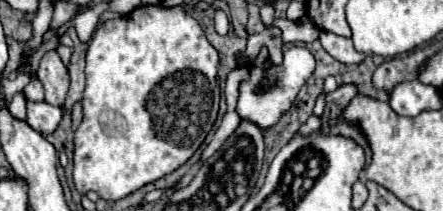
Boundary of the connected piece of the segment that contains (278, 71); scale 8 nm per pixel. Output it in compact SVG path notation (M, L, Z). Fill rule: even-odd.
M261 47L253 63L249 65L249 79L241 81L239 85L239 99L237 99L237 115L241 121L251 121L259 125L263 131L277 125L277 121L291 109L293 101L297 99L299 89L305 85L305 81L311 77L315 69L315 59L305 47L289 47L283 51L281 65L271 63L271 55L267 47ZM269 61L269 67L265 69L265 63ZM267 77L271 83L261 85L261 79Z

